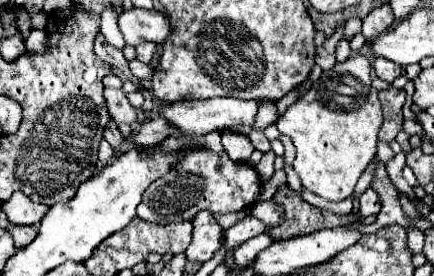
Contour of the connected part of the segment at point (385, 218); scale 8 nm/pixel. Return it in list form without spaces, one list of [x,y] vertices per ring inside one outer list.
[[[382,162],[376,168],[374,180],[372,180],[372,188],[378,190],[378,194],[380,194],[381,210],[378,218],[376,218],[376,222],[374,224],[366,224],[366,228],[364,228],[362,234],[372,234],[372,232],[376,232],[376,230],[380,230],[382,226],[388,226],[388,224],[400,224],[400,226],[406,228],[408,220],[406,220],[406,214],[400,208],[398,190],[390,182],[390,178],[388,178],[386,168],[384,168]]]

